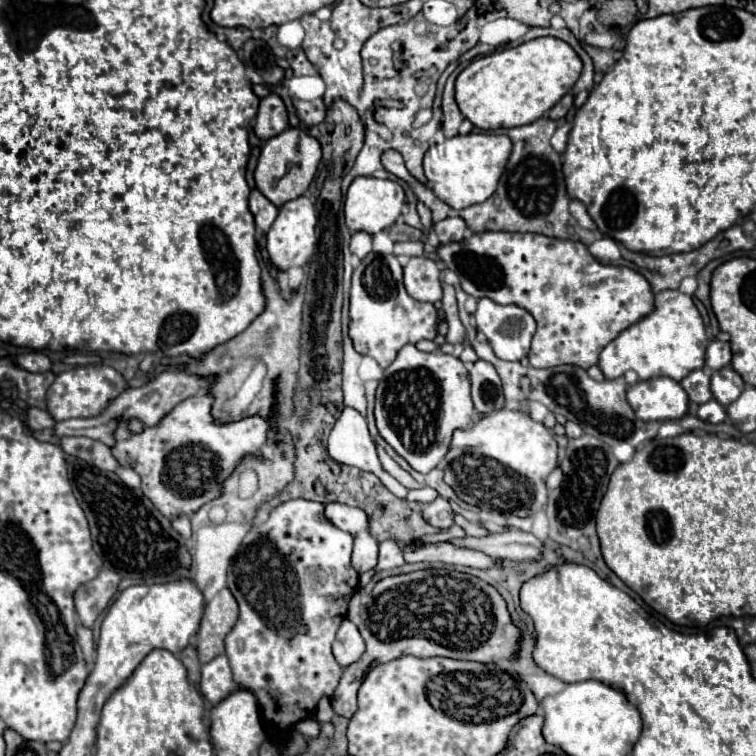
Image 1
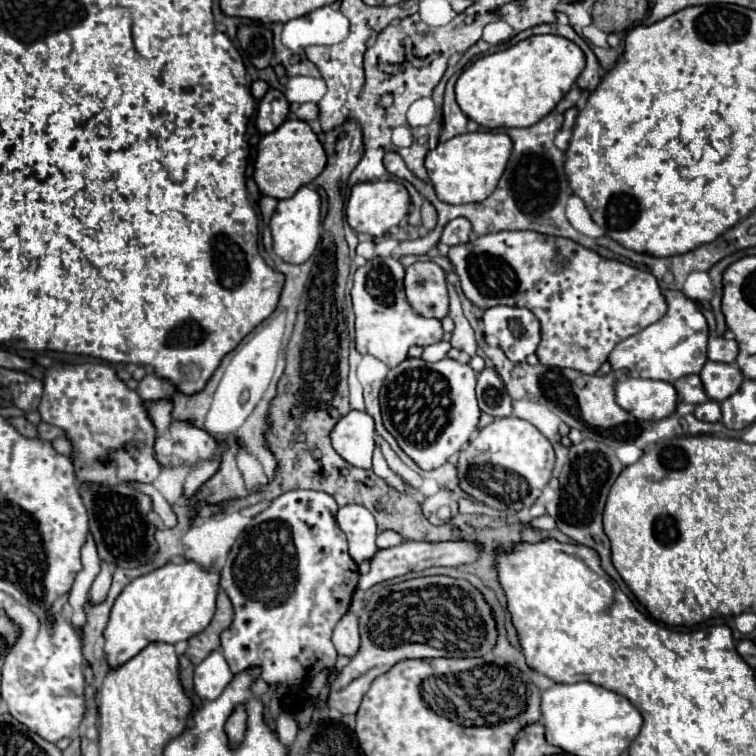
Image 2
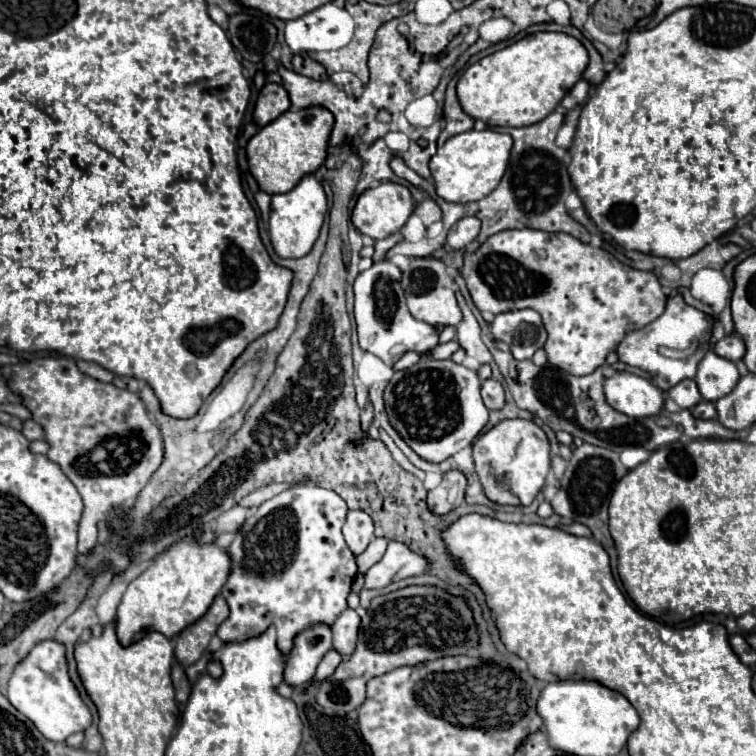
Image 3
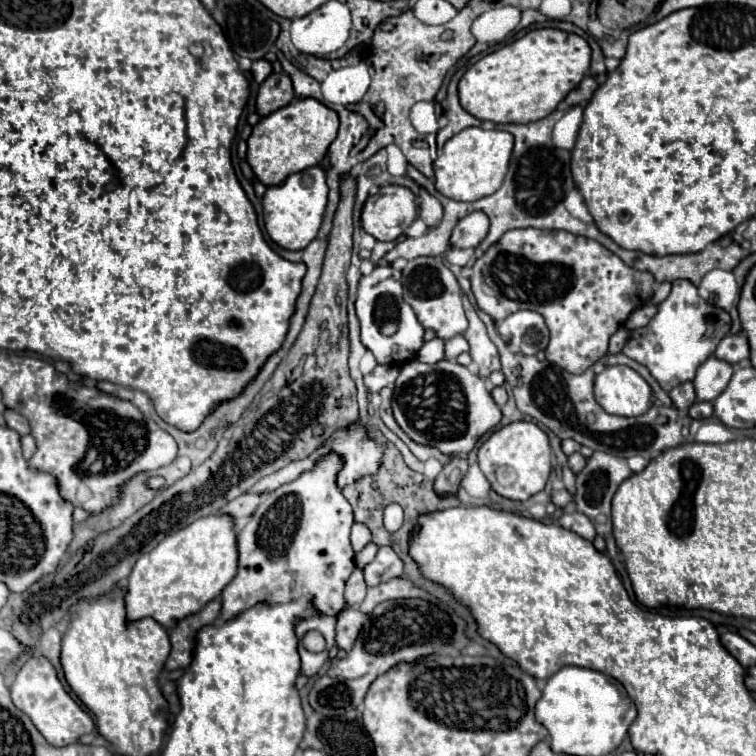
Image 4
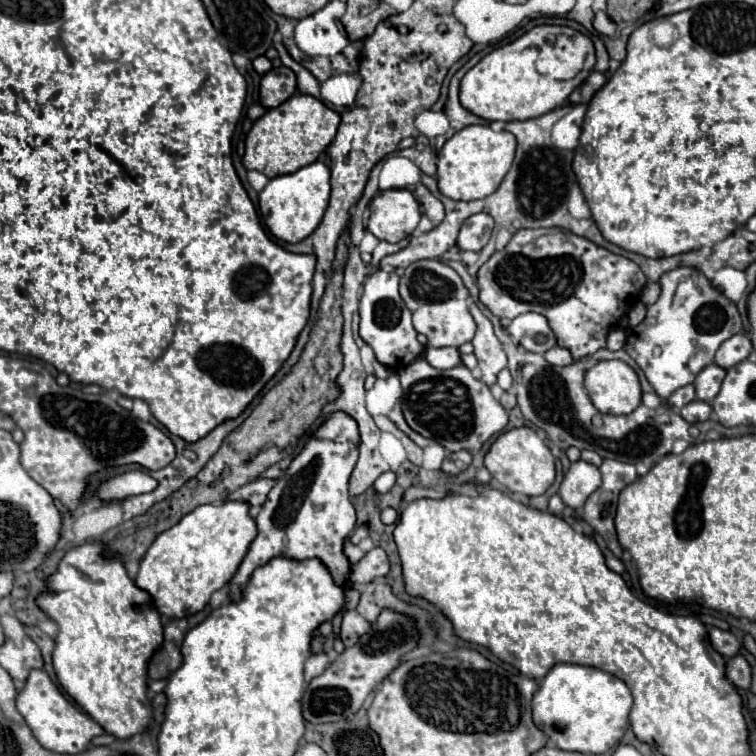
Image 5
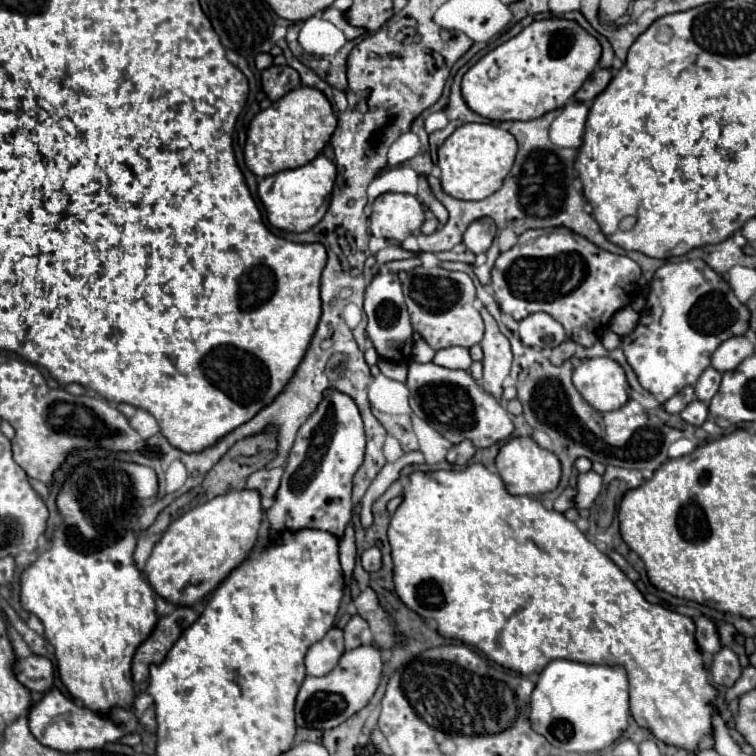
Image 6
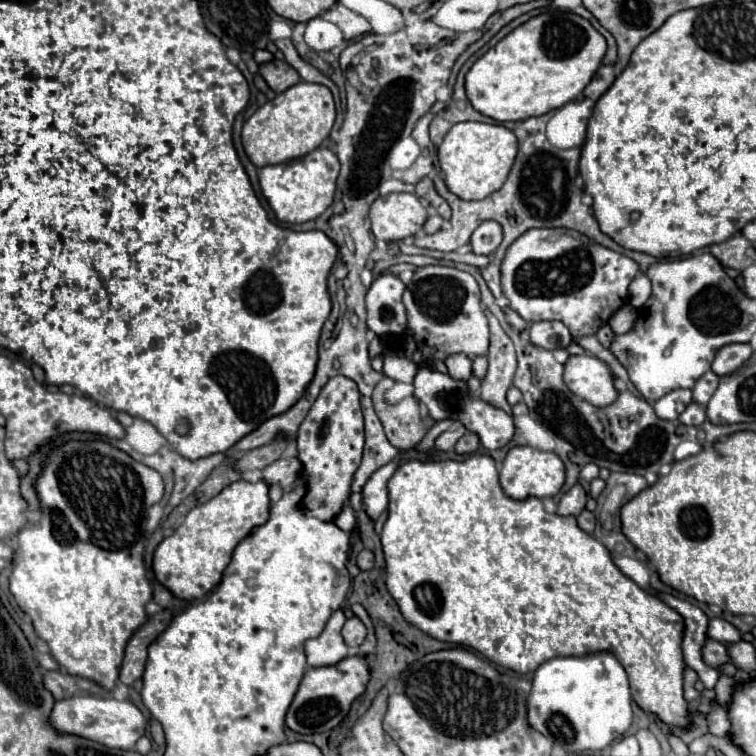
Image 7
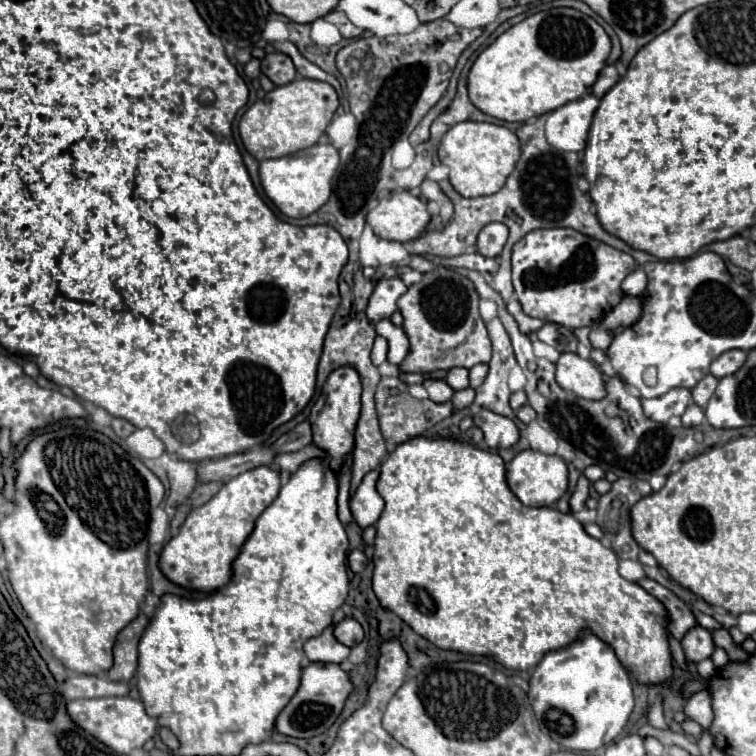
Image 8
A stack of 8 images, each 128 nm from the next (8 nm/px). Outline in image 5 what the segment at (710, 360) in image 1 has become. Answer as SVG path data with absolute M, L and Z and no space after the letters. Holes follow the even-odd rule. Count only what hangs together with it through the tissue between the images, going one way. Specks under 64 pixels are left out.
M734 334L732 338L728 338L716 352L716 364L722 368L732 368L738 362L746 360L748 354L752 352L752 344L750 338L746 338L744 334Z

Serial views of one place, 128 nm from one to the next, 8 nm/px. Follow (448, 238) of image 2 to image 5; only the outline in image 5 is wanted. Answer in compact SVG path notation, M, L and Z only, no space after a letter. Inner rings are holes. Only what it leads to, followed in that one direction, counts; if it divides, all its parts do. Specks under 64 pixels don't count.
M478 212L478 214L470 216L460 228L458 242L456 242L458 248L460 250L474 250L474 252L482 250L490 240L492 228L494 228L494 220L486 212Z

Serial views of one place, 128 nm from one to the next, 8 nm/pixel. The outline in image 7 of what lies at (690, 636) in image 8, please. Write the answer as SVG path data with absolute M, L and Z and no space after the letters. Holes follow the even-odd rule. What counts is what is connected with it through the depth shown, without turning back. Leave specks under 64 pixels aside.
M712 638L706 640L704 650L702 650L702 658L704 658L704 662L706 662L708 666L712 666L712 668L716 668L716 670L718 670L720 666L724 666L724 664L730 664L730 656L728 656L726 646L720 644L720 642L716 642L716 640L712 640Z

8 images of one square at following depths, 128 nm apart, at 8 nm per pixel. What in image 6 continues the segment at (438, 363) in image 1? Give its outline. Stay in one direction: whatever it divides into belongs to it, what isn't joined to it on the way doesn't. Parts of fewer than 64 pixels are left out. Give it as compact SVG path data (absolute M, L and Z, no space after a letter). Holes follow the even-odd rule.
M410 362L406 386L410 390L412 412L418 418L426 420L452 444L460 444L466 438L472 440L476 448L488 448L500 440L506 440L514 430L510 414L500 406L494 396L488 396L488 392L484 392L476 384L468 370L448 370L432 362Z

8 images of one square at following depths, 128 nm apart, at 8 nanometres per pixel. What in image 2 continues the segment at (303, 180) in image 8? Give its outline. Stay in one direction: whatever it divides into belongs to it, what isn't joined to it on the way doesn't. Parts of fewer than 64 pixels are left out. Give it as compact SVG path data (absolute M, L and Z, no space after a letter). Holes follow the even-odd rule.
M302 186L292 198L280 200L274 216L270 220L270 230L274 238L274 252L278 258L290 264L304 264L318 246L320 240L320 196L318 192Z

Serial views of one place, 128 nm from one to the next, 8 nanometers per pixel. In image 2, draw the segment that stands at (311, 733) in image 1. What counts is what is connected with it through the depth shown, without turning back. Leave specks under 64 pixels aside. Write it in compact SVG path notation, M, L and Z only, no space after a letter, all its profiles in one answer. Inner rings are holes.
M281 712L275 718L276 732L282 744L291 746L298 732L298 723L287 713Z

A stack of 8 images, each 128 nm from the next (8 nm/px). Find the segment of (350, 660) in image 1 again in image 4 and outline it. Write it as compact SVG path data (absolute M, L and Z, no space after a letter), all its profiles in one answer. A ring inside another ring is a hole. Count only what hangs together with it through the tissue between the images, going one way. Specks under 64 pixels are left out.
M344 608L336 616L336 646L344 652L352 650L352 644L364 624L364 614L356 608Z

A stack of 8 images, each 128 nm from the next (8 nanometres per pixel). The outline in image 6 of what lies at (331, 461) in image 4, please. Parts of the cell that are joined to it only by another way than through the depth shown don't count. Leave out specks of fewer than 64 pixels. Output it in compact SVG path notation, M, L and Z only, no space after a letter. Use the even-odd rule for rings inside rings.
M328 390L318 410L298 430L296 442L290 450L288 464L284 468L280 488L274 498L274 506L266 512L268 534L264 536L262 546L268 544L268 540L272 540L276 532L284 532L284 528L292 528L292 532L296 532L296 528L320 528L322 532L332 532L334 536L344 534L346 526L352 520L352 506L354 506L350 500L352 476L360 468L362 458L364 458L364 426L356 404L350 396L336 390Z

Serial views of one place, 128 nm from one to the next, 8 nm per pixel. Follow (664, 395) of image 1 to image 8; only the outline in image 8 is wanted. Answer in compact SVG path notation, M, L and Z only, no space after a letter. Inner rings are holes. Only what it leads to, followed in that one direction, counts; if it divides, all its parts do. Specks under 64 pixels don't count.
M564 352L556 362L556 382L584 400L602 400L604 378L592 360L584 360L574 352Z

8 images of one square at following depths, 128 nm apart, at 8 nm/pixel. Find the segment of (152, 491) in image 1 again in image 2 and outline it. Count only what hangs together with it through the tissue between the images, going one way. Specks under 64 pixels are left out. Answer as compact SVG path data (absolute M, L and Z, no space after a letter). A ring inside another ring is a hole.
M172 420L170 430L168 430L168 438L158 436L156 444L154 444L154 452L156 452L156 458L158 458L158 462L162 466L168 466L172 458L180 458L190 468L190 472L188 472L188 476L184 480L184 498L192 498L192 496L196 496L200 486L204 482L208 482L218 472L220 460L218 460L216 452L220 452L222 446L224 446L222 442L218 442L206 430L198 428L192 420Z

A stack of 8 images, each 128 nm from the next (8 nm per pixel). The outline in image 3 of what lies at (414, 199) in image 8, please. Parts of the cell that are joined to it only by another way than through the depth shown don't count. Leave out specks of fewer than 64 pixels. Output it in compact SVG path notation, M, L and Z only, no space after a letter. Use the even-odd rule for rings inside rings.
M382 182L380 186L376 188L368 188L364 190L358 200L356 200L356 206L352 210L352 224L366 236L374 238L374 240L382 240L394 232L398 232L408 216L412 214L412 196L410 196L410 190L402 184L394 184L394 182Z

